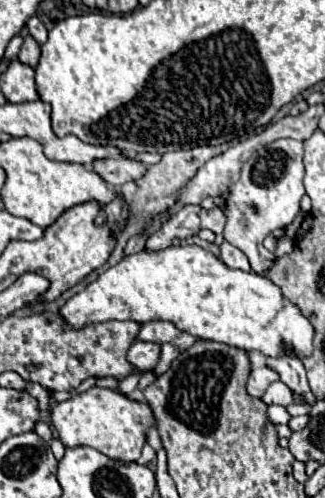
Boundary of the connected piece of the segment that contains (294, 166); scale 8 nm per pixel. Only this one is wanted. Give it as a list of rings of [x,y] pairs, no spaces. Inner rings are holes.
[[[282,138],[260,148],[242,166],[242,178],[222,196],[222,210],[226,214],[224,238],[248,256],[256,274],[266,274],[276,260],[276,256],[262,246],[262,240],[272,230],[288,226],[300,212],[300,198],[304,196],[302,154],[302,142],[292,138]]]

